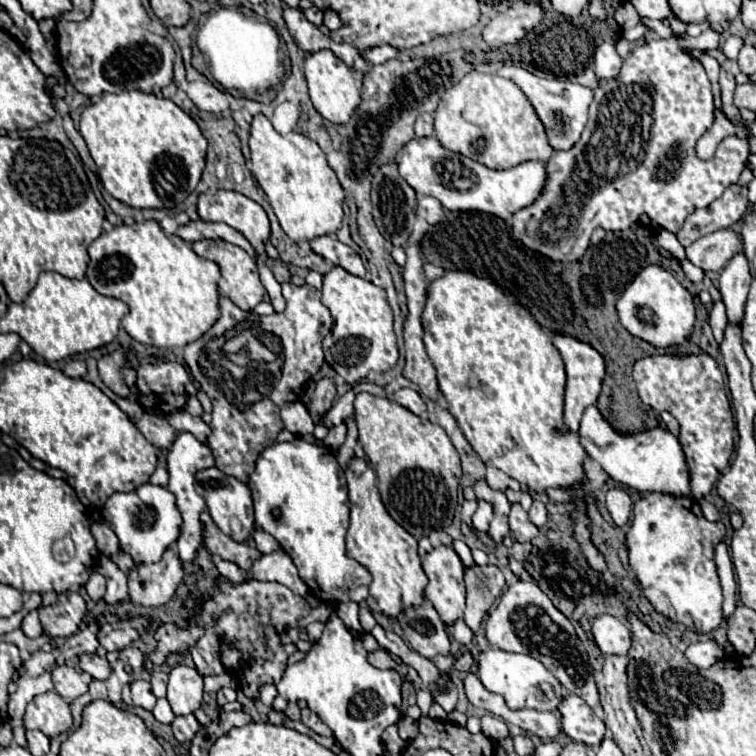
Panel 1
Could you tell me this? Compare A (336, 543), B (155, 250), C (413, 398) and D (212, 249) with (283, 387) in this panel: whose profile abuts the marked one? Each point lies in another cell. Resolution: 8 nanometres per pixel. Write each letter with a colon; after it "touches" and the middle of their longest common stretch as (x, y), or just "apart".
A: touches (257, 458)
B: touches (209, 328)
C: apart
D: touches (235, 303)

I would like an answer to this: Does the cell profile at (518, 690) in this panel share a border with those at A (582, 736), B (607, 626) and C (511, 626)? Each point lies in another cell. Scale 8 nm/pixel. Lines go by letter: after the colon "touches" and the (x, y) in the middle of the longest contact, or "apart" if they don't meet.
A: touches (558, 703)
B: apart
C: touches (531, 657)

